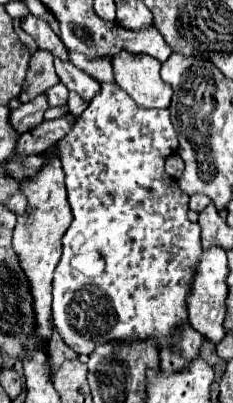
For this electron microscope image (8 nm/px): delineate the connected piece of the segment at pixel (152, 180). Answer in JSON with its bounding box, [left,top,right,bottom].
[53,83,203,355]

